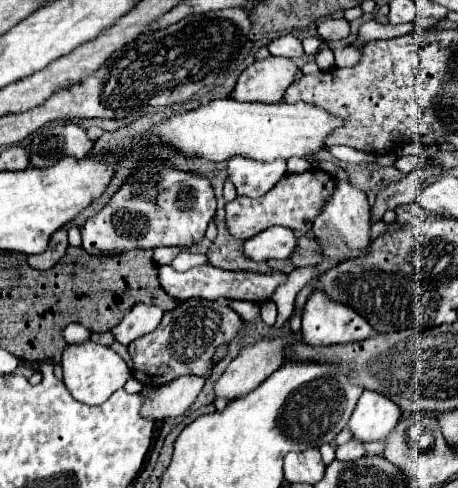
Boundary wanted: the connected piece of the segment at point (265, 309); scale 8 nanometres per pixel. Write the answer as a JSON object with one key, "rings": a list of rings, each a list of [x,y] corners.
{"rings":[[[272,300],[262,304],[262,320],[264,320],[268,326],[274,326],[274,322],[276,322],[276,304],[274,304]]]}

